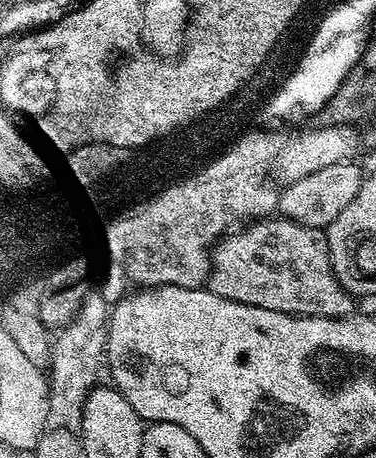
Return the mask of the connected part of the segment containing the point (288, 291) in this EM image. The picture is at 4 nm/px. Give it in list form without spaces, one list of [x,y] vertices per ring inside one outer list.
[[[281,215],[255,220],[245,227],[225,234],[214,246],[210,255],[210,292],[236,303],[293,313],[296,317],[349,317],[355,312],[355,298],[332,271],[323,230],[304,227]]]

